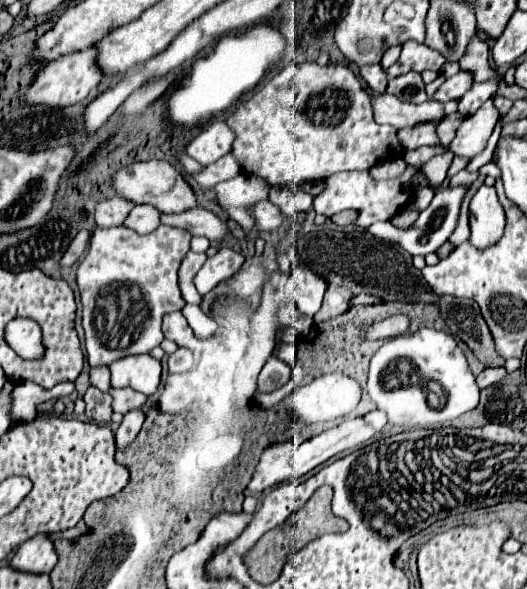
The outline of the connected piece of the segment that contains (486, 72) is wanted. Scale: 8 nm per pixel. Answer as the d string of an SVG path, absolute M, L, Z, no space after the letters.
M478 33L470 39L466 53L460 57L460 69L472 69L476 83L488 81L498 75L498 69L488 65L488 43L478 37Z

